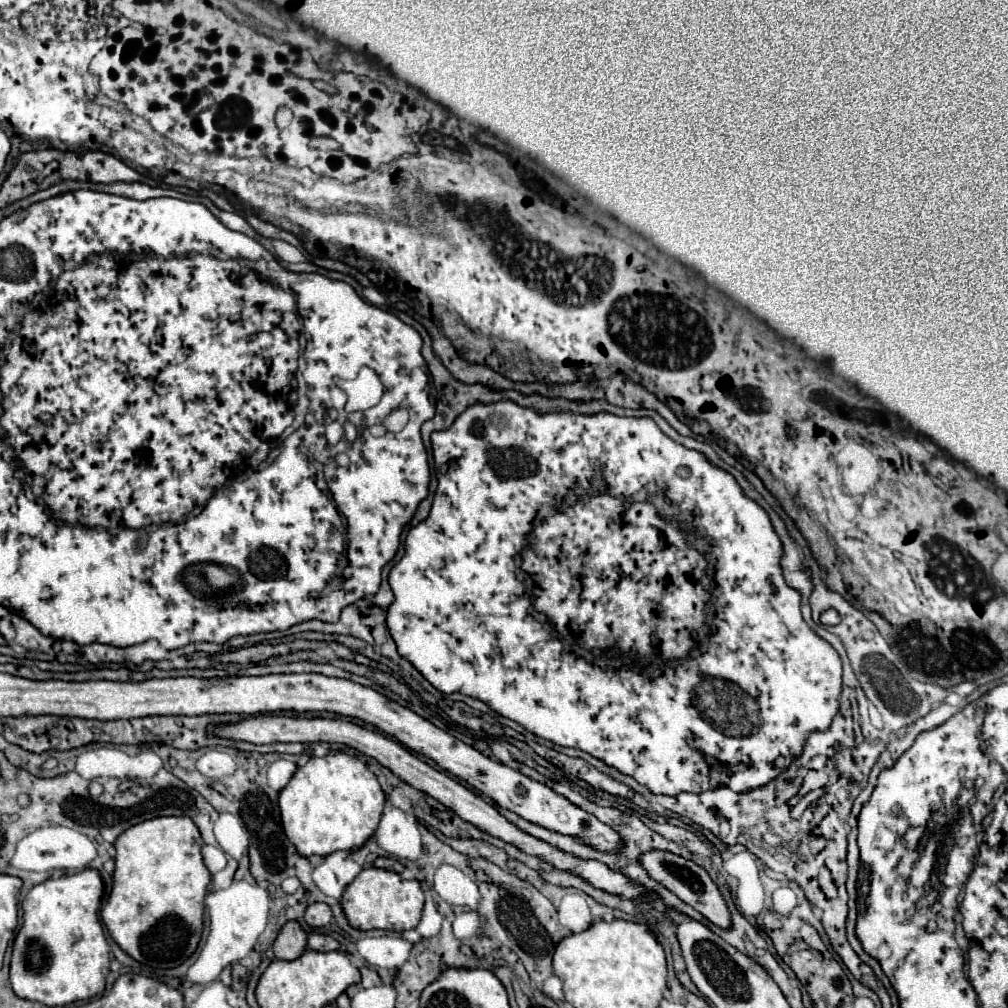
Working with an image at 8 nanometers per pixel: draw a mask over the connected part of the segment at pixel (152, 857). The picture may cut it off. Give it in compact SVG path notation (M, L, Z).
M184 815L182 817L156 817L156 819L148 819L148 821L142 821L130 829L126 829L116 841L114 841L114 847L116 847L116 871L114 871L114 885L112 885L112 893L110 893L107 901L102 906L102 921L106 925L106 929L110 931L112 939L130 955L134 957L136 961L144 963L144 965L150 965L150 967L162 967L162 969L170 969L170 967L176 967L180 965L182 961L186 961L198 941L200 941L200 935L202 935L202 917L204 917L204 895L206 895L206 887L210 883L210 871L206 869L204 861L202 861L202 849L204 841L202 841L202 835L198 831L198 827L194 827L192 819L186 819Z

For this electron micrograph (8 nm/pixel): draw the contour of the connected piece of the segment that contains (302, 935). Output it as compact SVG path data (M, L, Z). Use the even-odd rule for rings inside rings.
M288 921L280 929L280 933L274 941L276 959L292 961L292 959L300 957L304 949L306 949L306 931L302 929L302 925L298 921Z

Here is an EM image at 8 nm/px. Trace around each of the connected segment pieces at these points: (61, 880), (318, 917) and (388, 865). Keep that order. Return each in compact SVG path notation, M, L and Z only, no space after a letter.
M96 869L62 875L32 887L22 903L24 923L16 935L10 963L10 983L18 997L56 1007L92 999L104 991L110 945L98 919L102 889L102 877Z
M312 903L312 905L308 905L308 909L304 913L304 919L312 927L324 927L324 925L330 923L332 911L326 903Z
M378 857L374 861L374 867L382 867L382 869L388 869L388 871L396 871L396 873L404 871L404 865L398 859L392 859L392 857Z

